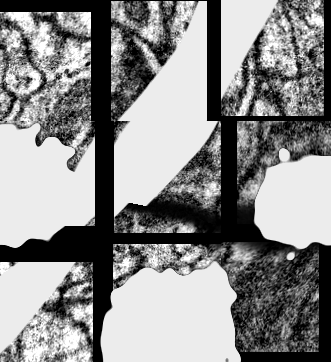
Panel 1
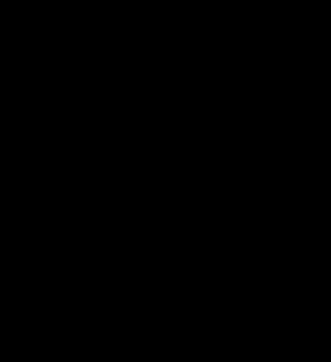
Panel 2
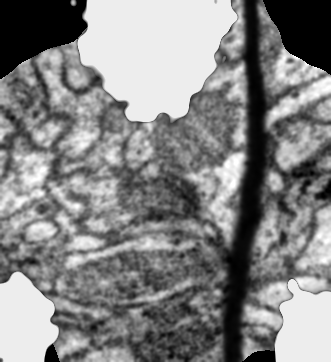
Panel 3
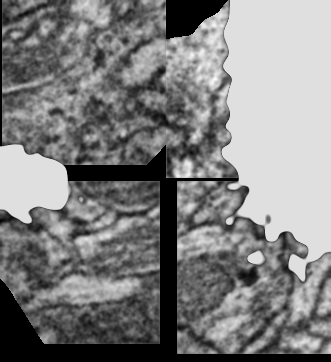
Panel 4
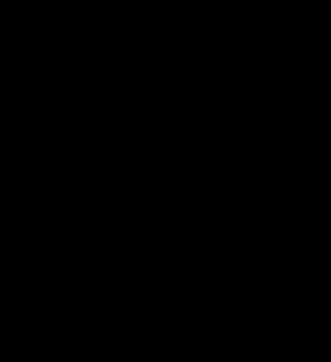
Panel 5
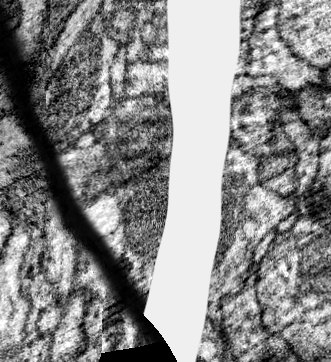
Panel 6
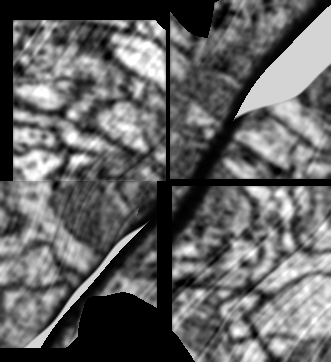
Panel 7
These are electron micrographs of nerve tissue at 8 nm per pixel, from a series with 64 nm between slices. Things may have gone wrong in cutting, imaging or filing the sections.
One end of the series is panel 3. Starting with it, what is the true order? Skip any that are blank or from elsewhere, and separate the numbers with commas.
3, 6, 4, 7, 1

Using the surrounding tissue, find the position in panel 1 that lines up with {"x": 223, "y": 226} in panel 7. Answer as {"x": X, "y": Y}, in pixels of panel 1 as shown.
{"x": 142, "y": 219}

